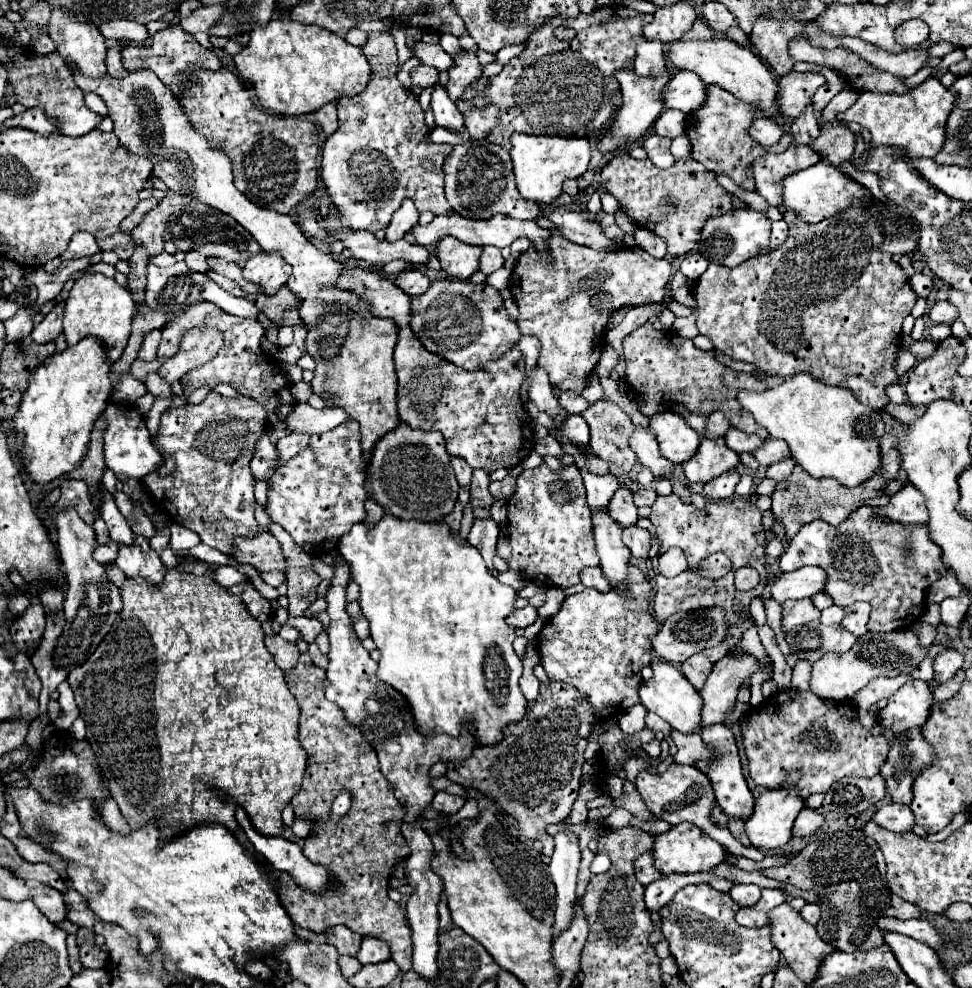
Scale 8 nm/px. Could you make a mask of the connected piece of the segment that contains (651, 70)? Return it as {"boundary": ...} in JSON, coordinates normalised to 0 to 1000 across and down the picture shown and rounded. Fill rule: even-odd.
{"boundary":[[[660,40],[656,47],[654,61],[652,61],[652,73],[656,77],[679,77],[679,75],[683,75],[687,71],[683,49],[685,47],[681,43]]]}

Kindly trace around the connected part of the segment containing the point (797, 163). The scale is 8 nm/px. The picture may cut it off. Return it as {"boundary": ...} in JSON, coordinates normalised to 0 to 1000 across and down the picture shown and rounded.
{"boundary":[[[813,148],[805,156],[788,154],[788,158],[780,160],[776,164],[776,180],[778,180],[778,194],[790,202],[794,209],[805,209],[805,182],[817,174],[823,174],[827,170],[833,170],[844,164],[844,156],[840,156],[835,150],[823,150],[819,152]]]}

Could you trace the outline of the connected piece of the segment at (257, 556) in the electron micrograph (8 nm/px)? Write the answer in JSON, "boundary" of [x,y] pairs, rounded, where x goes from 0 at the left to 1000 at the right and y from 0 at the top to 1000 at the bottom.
{"boundary":[[[265,538],[261,545],[245,545],[243,547],[243,569],[259,571],[265,579],[294,579],[294,565],[286,547],[278,538]]]}

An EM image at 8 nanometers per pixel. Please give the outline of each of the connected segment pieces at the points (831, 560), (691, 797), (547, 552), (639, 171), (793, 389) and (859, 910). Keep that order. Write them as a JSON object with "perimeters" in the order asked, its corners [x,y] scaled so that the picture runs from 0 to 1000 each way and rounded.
{"perimeters":[[[[889,512],[877,518],[864,532],[837,526],[821,536],[802,563],[802,575],[805,579],[815,579],[831,571],[844,573],[850,579],[850,599],[858,605],[858,611],[874,613],[889,607],[897,613],[893,630],[893,638],[897,640],[938,636],[951,621],[953,595],[975,577],[969,571],[969,559],[955,545],[953,532],[912,528],[901,524],[897,514]]],[[[691,773],[683,783],[667,783],[667,781],[658,781],[654,787],[654,798],[660,804],[667,820],[679,828],[685,830],[689,834],[700,834],[700,832],[712,832],[716,836],[720,836],[730,848],[735,848],[737,852],[741,852],[749,862],[753,862],[755,866],[765,866],[772,870],[784,870],[786,864],[782,860],[778,860],[776,856],[763,856],[749,840],[739,838],[730,832],[730,822],[737,814],[735,808],[735,800],[730,796],[730,789],[726,783],[722,783],[720,779],[716,779],[714,775],[702,775],[702,773]]],[[[562,470],[553,474],[539,476],[531,486],[531,498],[521,508],[523,516],[523,545],[527,553],[527,567],[523,573],[541,583],[570,591],[574,595],[586,595],[597,589],[597,577],[603,573],[617,573],[617,565],[611,553],[609,540],[609,518],[603,510],[603,496],[593,472],[578,472],[576,476],[566,476]]],[[[648,156],[632,158],[619,172],[619,188],[638,204],[640,213],[650,221],[652,229],[667,231],[687,247],[687,259],[706,259],[720,245],[722,229],[728,221],[753,213],[753,196],[749,196],[737,182],[737,176],[724,170],[714,160],[695,162],[691,170],[675,170],[669,162],[654,162]]],[[[819,379],[819,383],[811,383],[807,389],[788,395],[786,399],[778,397],[759,397],[759,407],[765,415],[774,417],[778,427],[786,431],[794,443],[805,443],[811,453],[815,455],[815,464],[837,484],[860,484],[868,492],[883,492],[895,486],[899,480],[905,478],[905,443],[912,435],[903,417],[895,415],[877,403],[874,395],[856,393],[848,387],[835,383],[833,379]]],[[[887,840],[860,842],[842,848],[821,862],[811,874],[784,881],[786,887],[813,893],[825,901],[842,901],[846,909],[846,929],[840,935],[844,949],[864,964],[895,962],[909,955],[909,945],[901,937],[903,927],[920,927],[926,931],[947,929],[944,917],[918,905],[912,895],[912,874],[901,852]]]]}

